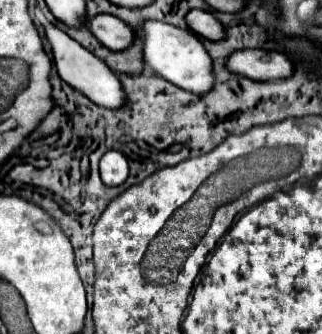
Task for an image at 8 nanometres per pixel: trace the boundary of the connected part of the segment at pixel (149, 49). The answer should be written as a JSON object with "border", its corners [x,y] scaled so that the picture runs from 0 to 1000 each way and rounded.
{"border":[[[457,57],[438,69],[438,123],[444,123],[444,183],[494,231],[606,284],[643,278],[649,260],[661,260],[661,213],[655,213],[649,165],[606,99],[537,81],[506,63]]]}

